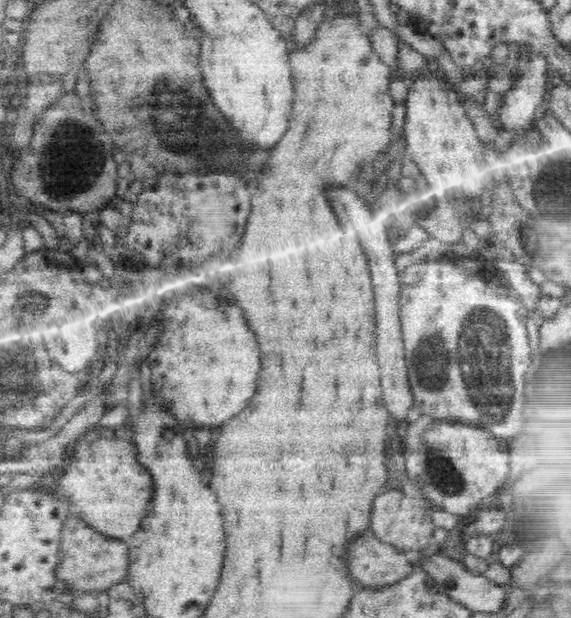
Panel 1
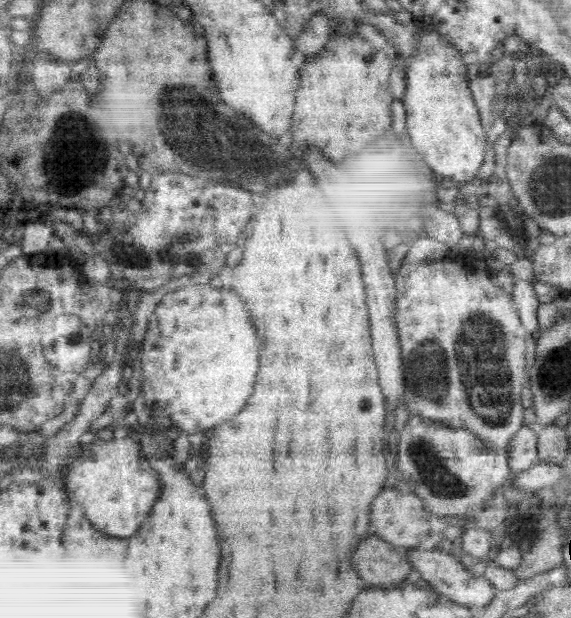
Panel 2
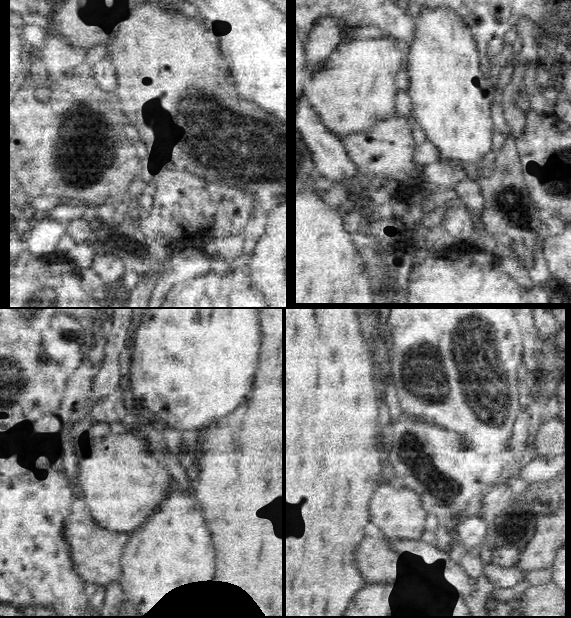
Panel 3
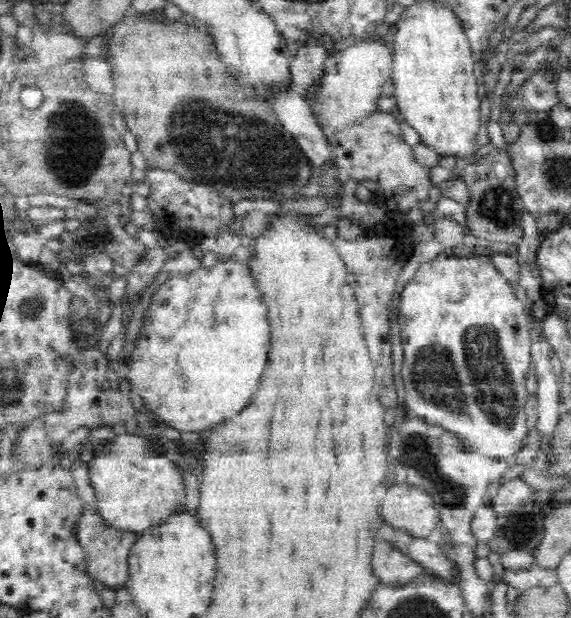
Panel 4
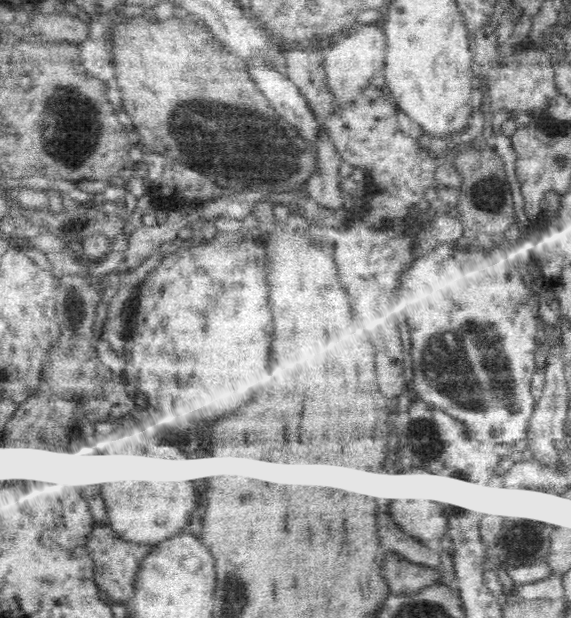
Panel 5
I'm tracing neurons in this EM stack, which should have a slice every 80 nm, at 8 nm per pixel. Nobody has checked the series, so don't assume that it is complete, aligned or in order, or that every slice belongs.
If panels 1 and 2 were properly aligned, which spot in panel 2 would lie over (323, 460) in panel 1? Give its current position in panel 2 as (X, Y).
(318, 462)

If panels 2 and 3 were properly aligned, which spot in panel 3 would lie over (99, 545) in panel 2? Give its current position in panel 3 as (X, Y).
(95, 542)

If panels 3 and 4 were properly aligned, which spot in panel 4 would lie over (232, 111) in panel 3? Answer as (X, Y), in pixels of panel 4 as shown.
(223, 114)

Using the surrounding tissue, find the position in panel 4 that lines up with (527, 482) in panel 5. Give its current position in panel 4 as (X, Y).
(522, 496)

